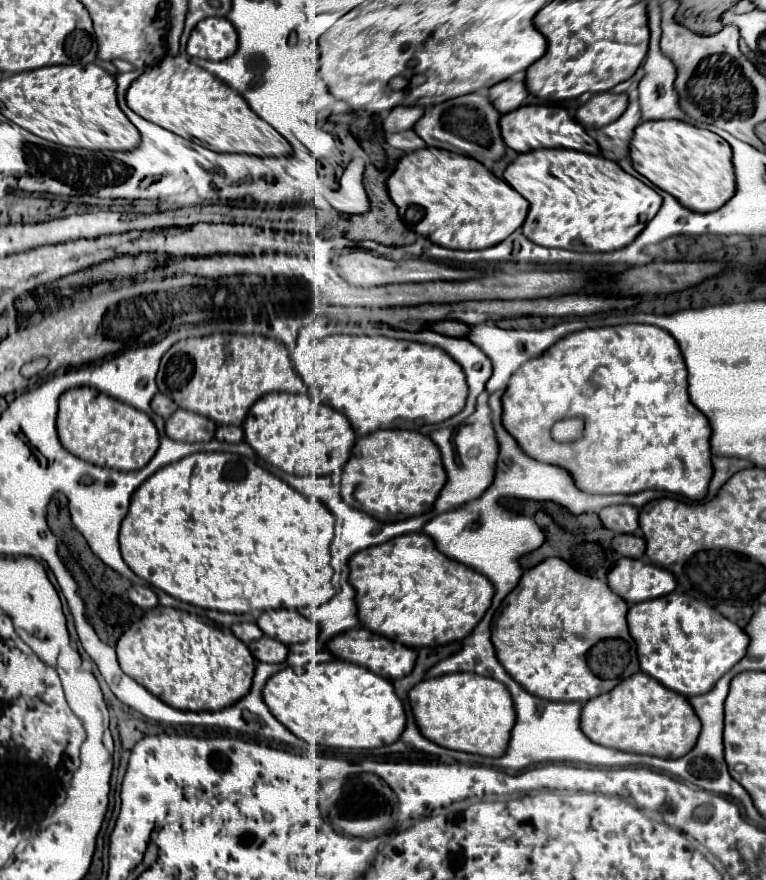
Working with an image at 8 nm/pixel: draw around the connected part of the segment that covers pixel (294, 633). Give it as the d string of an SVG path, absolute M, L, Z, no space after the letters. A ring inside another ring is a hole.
M271 609L263 611L257 619L257 625L265 631L265 635L279 639L285 645L291 643L303 643L317 635L317 625L301 615L295 609ZM275 627L275 629L273 629Z

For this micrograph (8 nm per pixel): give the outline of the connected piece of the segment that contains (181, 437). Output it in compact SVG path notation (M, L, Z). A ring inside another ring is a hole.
M177 409L175 415L167 419L167 437L175 441L187 441L187 443L199 443L199 441L211 441L215 435L217 425L197 413Z

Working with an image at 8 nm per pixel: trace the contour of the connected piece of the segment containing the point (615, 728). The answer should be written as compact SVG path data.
M635 673L613 691L583 705L580 717L583 733L599 743L627 753L645 753L663 759L677 759L689 753L699 737L701 721L687 697L663 687L647 673Z

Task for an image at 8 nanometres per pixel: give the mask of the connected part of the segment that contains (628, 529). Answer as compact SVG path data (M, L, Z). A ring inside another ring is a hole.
M611 505L599 511L603 527L615 533L635 533L639 529L639 511L633 505Z

